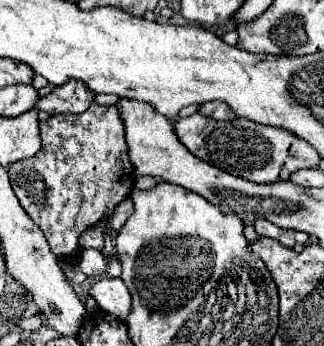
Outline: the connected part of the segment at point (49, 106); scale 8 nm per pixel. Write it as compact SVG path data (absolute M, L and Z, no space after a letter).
M78 79L64 83L62 87L54 87L54 91L46 97L40 97L36 109L46 111L50 115L58 113L84 113L94 101L94 93Z

